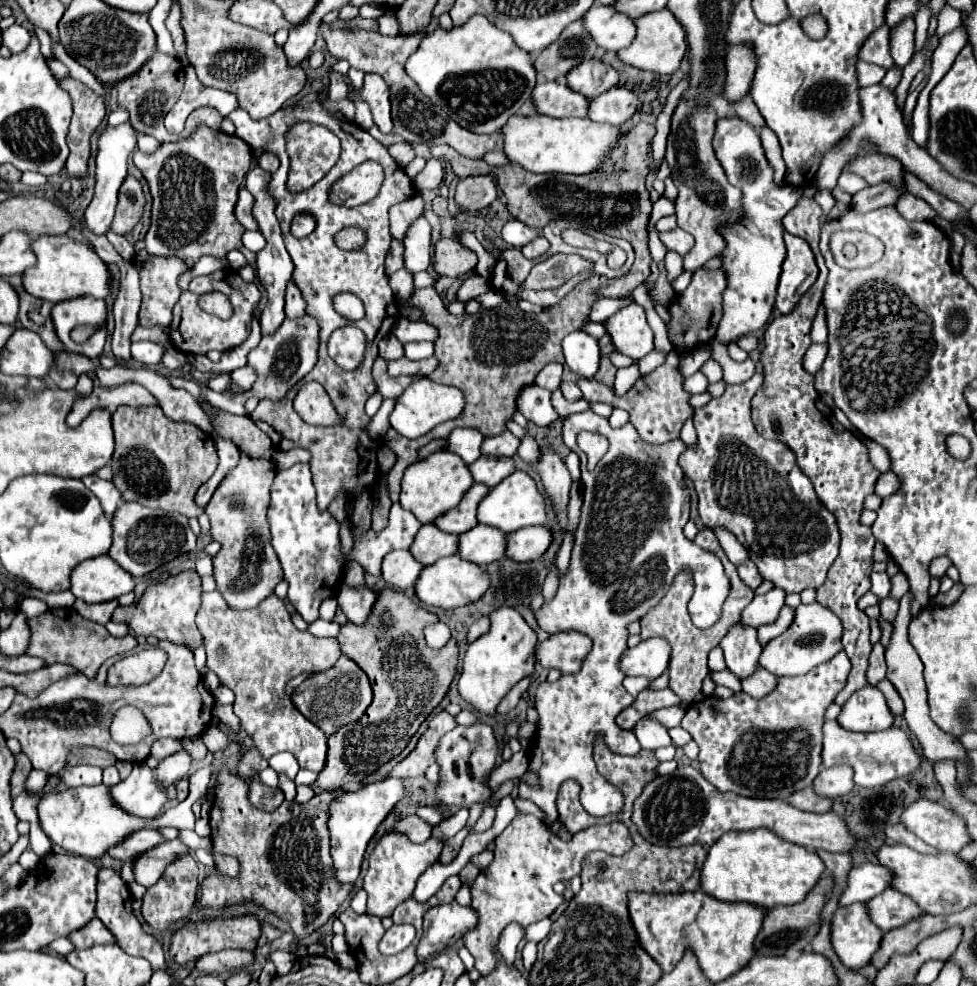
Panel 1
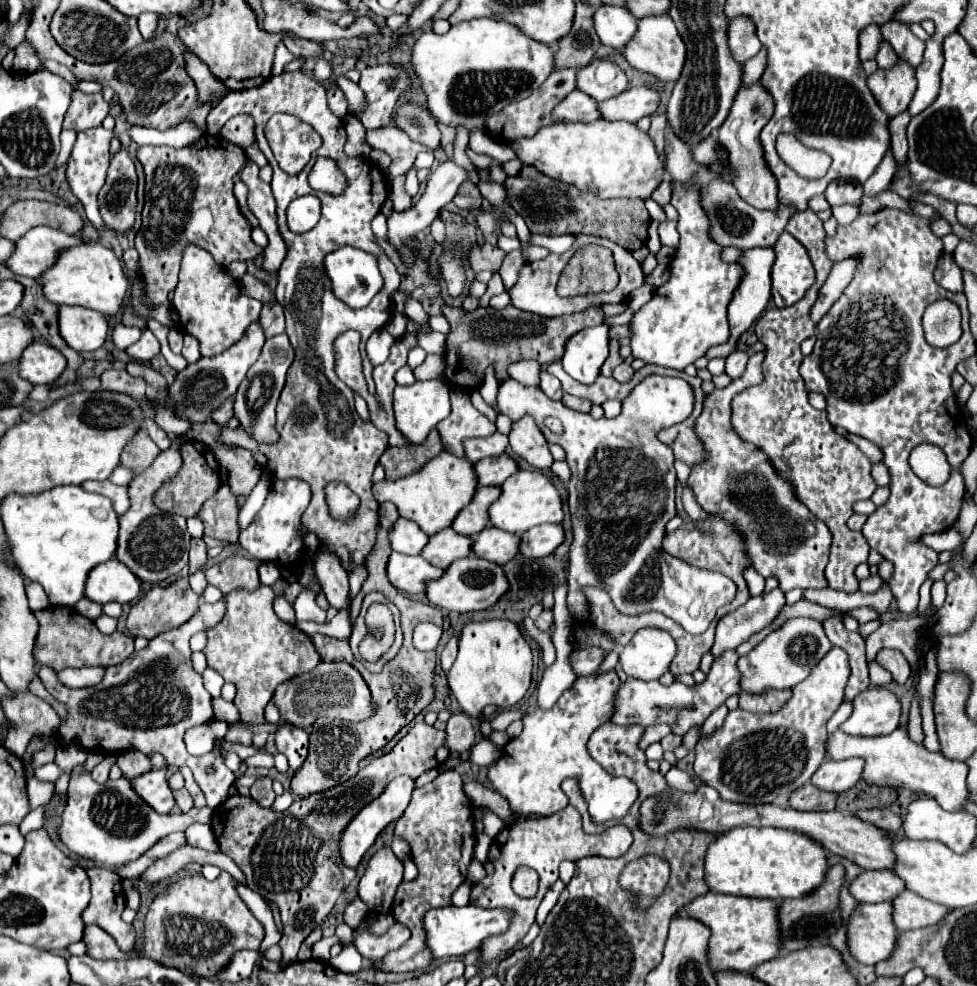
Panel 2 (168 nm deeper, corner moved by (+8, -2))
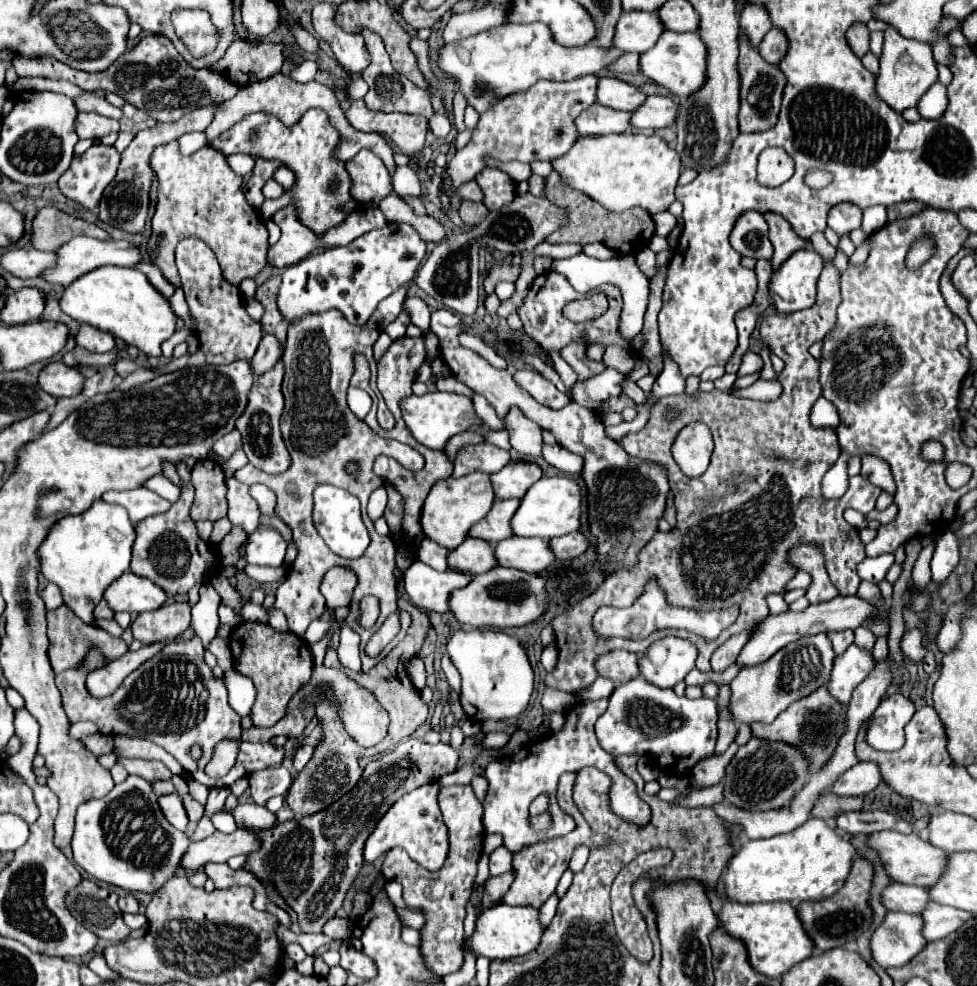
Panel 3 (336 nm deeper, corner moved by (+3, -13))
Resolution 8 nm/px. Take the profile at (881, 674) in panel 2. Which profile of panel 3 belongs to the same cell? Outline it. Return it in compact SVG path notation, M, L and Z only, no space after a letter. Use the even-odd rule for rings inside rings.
M858 628L858 630L854 630L854 644L856 646L862 646L862 648L868 648L868 650L872 650L872 646L874 646L874 634L868 630L868 628Z

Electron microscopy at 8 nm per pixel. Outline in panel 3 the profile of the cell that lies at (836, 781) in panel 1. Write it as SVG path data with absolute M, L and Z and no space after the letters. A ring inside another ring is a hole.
M860 762L858 766L852 766L838 778L832 786L834 794L842 796L864 796L872 792L880 784L880 768L876 762Z

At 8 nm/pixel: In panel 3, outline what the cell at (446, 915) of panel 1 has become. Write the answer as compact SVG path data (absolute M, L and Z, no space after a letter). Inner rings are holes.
M496 904L496 906L484 910L482 916L478 918L470 946L476 956L486 956L490 960L492 958L510 960L516 956L526 956L528 952L536 950L542 934L544 934L544 926L540 924L540 910L538 908Z

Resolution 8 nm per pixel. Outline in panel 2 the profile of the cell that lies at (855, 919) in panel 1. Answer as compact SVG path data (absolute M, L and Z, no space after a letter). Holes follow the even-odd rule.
M861 903L847 923L849 953L857 963L875 965L893 953L899 931L891 921L891 903Z

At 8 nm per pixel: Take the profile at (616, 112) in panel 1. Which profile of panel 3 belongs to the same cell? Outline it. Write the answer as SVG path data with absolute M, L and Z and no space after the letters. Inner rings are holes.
M648 96L648 100L632 114L630 124L636 128L670 128L678 116L678 106L668 96Z

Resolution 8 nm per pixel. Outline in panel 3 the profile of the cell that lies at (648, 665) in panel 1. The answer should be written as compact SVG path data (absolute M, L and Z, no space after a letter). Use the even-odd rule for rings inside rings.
M668 636L650 646L642 656L640 674L662 688L672 688L684 680L684 676L696 666L698 648L684 638Z

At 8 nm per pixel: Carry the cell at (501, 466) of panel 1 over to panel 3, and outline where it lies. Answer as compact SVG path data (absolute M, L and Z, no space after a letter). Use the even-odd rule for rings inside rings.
M510 462L500 472L492 474L492 486L498 500L522 498L528 488L538 482L542 470L534 462Z

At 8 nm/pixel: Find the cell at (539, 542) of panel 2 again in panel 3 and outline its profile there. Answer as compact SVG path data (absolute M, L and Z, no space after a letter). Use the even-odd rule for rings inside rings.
M572 532L572 534L566 534L562 538L550 540L550 548L554 550L558 560L578 558L580 554L584 554L588 550L588 546L590 546L590 542L582 532Z

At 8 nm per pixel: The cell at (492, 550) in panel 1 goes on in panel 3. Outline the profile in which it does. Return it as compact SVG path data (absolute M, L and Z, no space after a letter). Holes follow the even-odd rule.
M512 536L498 542L496 558L500 566L526 570L532 574L546 570L556 560L554 552L550 550L544 538L522 538L522 536Z

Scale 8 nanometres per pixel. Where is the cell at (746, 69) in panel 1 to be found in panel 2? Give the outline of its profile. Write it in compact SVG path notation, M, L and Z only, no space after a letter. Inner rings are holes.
M733 19L733 23L729 23L729 49L731 55L737 63L745 63L751 57L755 57L761 51L761 41L757 39L755 27L751 23L751 19Z

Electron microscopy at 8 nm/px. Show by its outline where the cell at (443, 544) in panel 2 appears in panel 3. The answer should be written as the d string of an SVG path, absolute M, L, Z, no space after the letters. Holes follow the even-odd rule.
M466 538L458 550L450 552L450 568L458 568L458 572L466 574L482 574L498 566L494 558L494 546L480 538Z

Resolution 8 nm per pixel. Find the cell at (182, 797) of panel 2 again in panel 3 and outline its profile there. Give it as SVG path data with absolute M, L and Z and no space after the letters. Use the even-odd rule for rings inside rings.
M184 794L182 796L182 804L184 804L186 812L188 812L190 822L198 822L204 816L204 806L198 800L194 800L190 794Z

